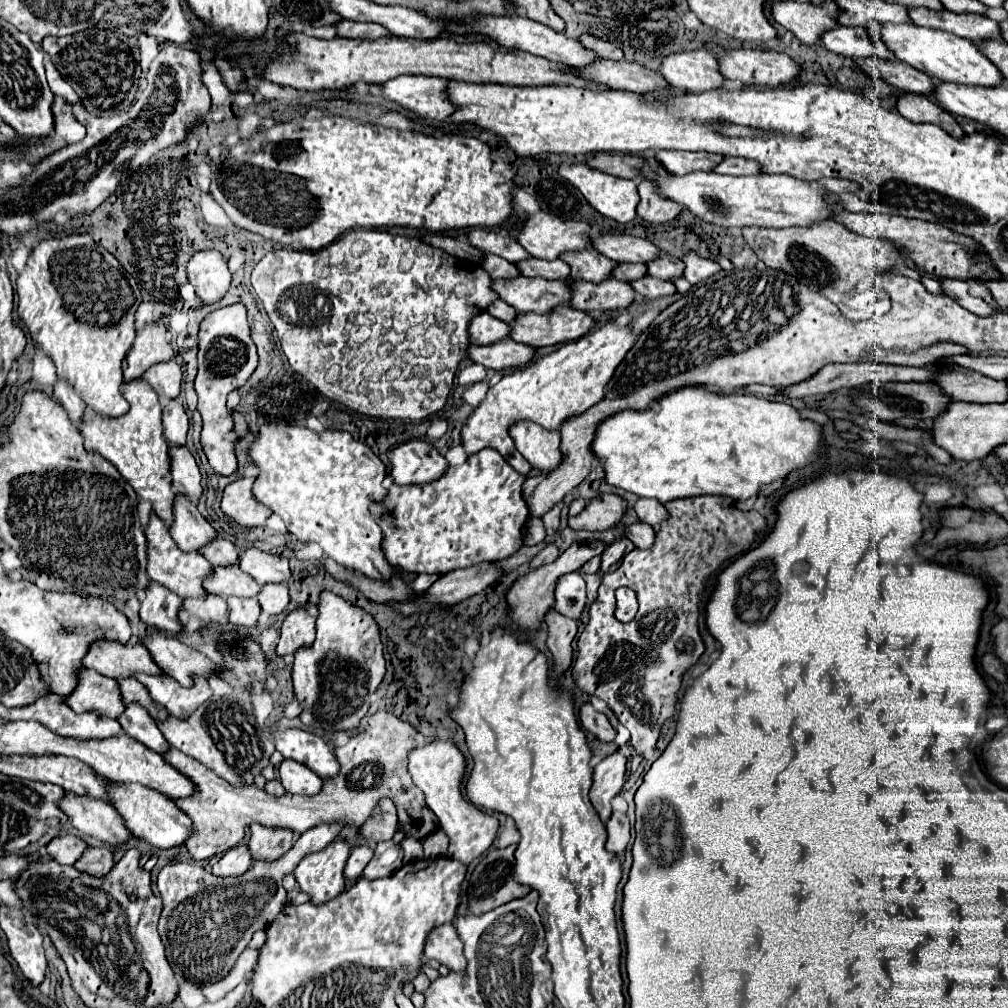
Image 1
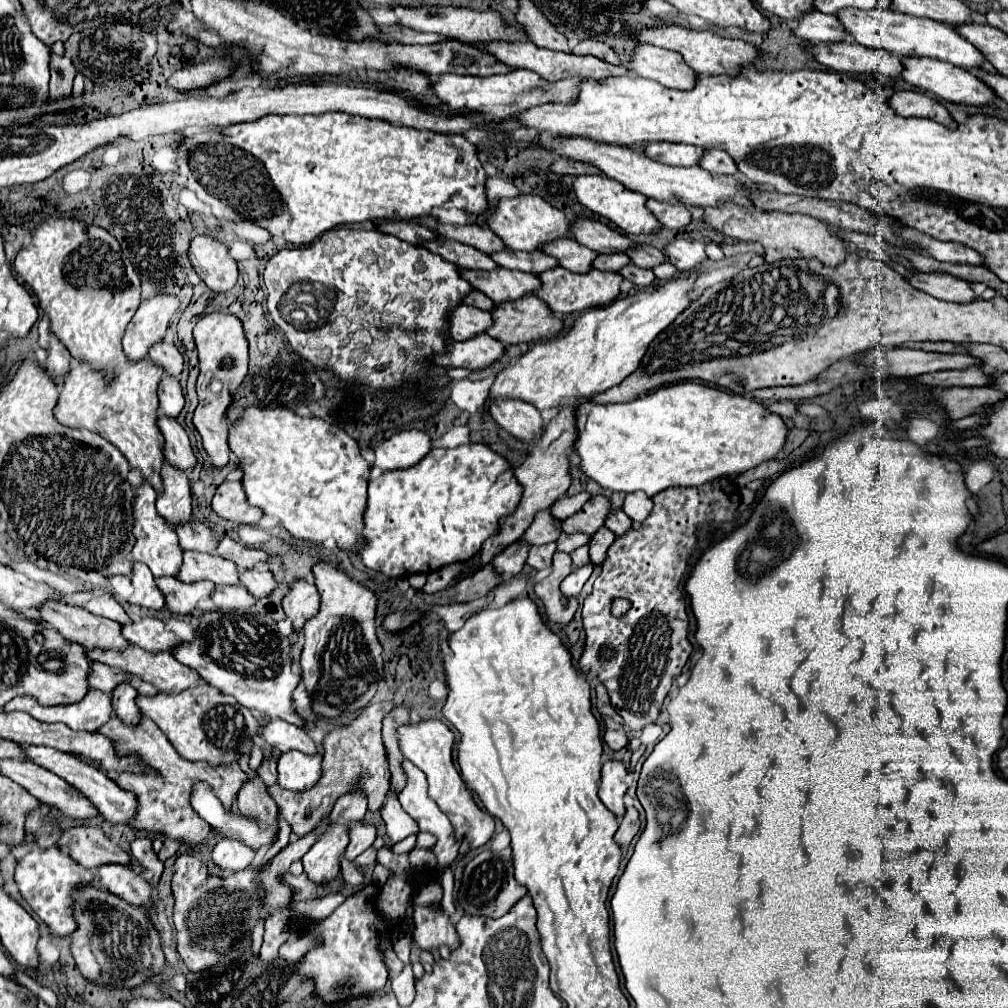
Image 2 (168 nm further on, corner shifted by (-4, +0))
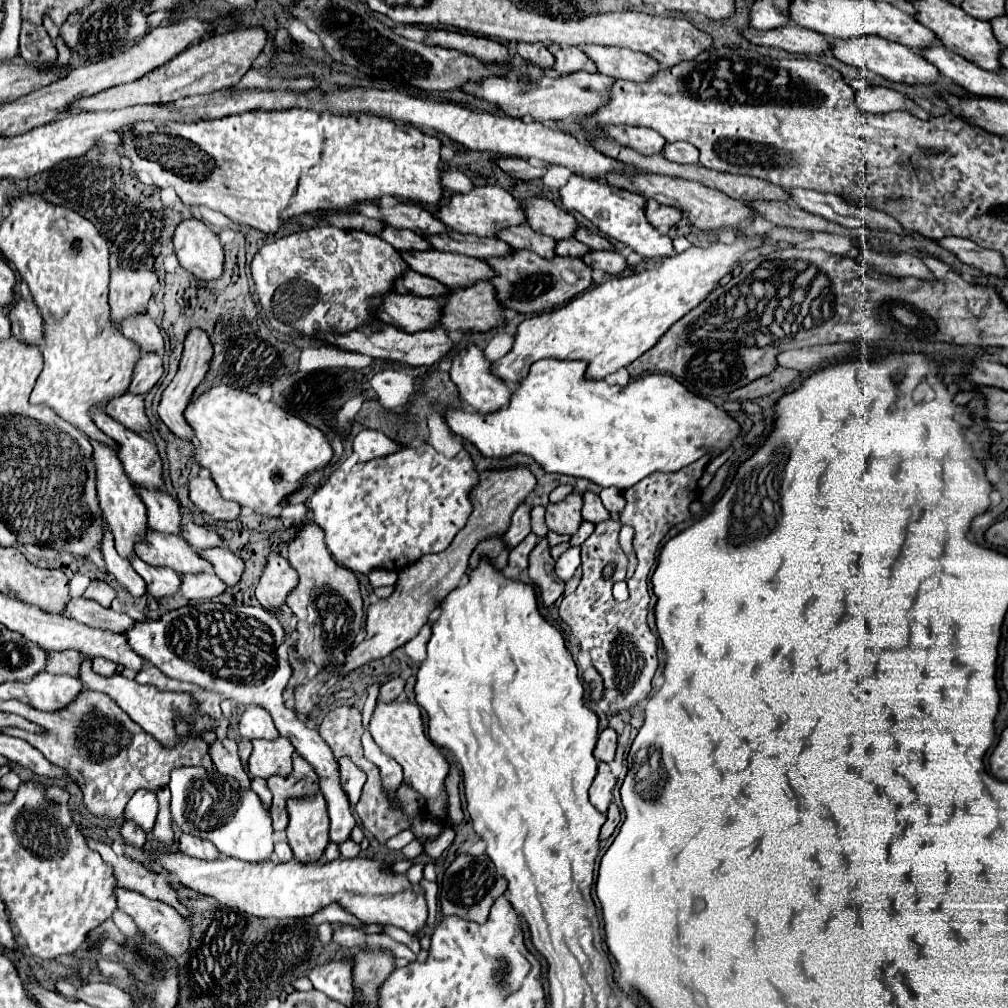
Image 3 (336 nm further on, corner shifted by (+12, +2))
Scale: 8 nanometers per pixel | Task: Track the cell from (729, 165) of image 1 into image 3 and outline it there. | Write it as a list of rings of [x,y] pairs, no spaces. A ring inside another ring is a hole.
[[[666,143],[664,157],[674,163],[698,163],[698,151],[690,143]]]

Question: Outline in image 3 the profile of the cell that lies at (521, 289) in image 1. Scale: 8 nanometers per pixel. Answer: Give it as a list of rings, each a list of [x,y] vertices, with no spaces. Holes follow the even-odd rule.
[[[400,251],[408,267],[420,275],[434,277],[446,287],[472,287],[478,281],[490,281],[494,275],[492,267],[474,257],[454,255],[444,251]]]

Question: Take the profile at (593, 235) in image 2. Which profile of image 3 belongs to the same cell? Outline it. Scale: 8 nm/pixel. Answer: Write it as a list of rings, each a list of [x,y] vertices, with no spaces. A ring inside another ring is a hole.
[[[532,199],[530,203],[524,203],[528,225],[544,235],[550,235],[552,239],[570,239],[574,237],[572,231],[580,227],[580,223],[564,209],[556,207],[550,199]]]

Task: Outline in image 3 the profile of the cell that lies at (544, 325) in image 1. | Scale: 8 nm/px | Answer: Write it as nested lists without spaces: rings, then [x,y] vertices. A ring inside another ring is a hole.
[[[482,281],[468,289],[452,289],[444,299],[444,315],[440,325],[452,331],[486,333],[504,325],[504,307],[496,299],[496,287]]]

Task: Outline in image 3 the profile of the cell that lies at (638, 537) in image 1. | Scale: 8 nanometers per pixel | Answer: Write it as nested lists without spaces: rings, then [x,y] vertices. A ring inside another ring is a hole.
[[[584,493],[582,497],[584,497],[584,507],[582,507],[582,517],[584,517],[584,521],[590,521],[590,523],[598,525],[598,523],[610,519],[610,513],[604,509],[604,505],[602,505],[602,501],[600,501],[598,495],[594,495],[594,493]]]

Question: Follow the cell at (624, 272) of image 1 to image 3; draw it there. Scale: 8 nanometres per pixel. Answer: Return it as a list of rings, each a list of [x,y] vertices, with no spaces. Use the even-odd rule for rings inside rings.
[[[564,239],[564,241],[558,241],[556,243],[556,253],[560,257],[584,257],[588,251],[588,247],[584,247],[584,243],[576,241],[576,239]]]

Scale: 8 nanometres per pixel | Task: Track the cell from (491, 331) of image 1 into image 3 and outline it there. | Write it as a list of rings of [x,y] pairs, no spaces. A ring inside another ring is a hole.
[[[390,293],[384,297],[378,317],[400,331],[426,331],[440,325],[440,303],[432,297]]]

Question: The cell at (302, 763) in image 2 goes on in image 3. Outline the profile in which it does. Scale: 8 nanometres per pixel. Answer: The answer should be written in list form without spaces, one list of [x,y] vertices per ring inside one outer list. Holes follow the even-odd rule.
[[[278,737],[276,741],[264,741],[256,739],[254,751],[248,761],[248,771],[252,777],[262,777],[268,779],[272,775],[288,777],[292,773],[292,755],[294,747],[288,743],[288,739]]]

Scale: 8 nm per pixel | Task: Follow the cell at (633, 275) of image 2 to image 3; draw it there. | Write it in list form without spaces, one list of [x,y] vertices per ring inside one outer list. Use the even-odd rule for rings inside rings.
[[[592,251],[588,255],[582,257],[584,263],[592,269],[602,269],[608,275],[620,275],[628,265],[626,265],[626,257],[616,253],[616,251]]]

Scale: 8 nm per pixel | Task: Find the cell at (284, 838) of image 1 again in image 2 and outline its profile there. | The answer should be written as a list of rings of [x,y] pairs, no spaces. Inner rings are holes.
[[[258,775],[248,777],[248,781],[242,783],[238,797],[236,797],[236,805],[240,809],[240,813],[256,817],[260,821],[260,825],[278,825],[276,823],[276,813],[278,807],[274,803],[274,799],[268,795],[266,785],[260,781]]]

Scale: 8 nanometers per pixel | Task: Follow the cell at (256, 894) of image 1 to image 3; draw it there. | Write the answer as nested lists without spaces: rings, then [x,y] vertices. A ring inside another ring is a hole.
[[[340,759],[338,761],[340,765],[340,783],[348,795],[348,803],[350,805],[356,805],[358,803],[358,797],[360,797],[360,791],[362,791],[362,785],[366,781],[364,777],[364,771],[358,769],[350,759]]]

